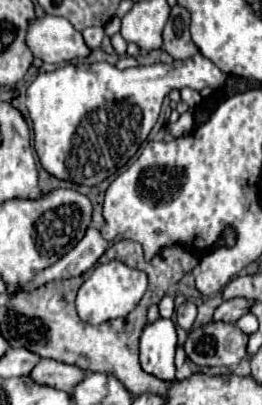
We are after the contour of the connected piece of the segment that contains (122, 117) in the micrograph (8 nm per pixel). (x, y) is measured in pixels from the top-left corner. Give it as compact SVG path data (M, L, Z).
M196 53L184 61L174 61L170 65L146 65L128 67L124 71L110 63L68 63L50 73L40 73L26 91L26 109L32 119L34 147L40 157L42 167L56 179L64 179L78 185L98 185L106 177L114 175L146 141L148 133L156 125L164 97L172 89L190 87L202 91L204 87L220 89L226 83L226 73L222 73L210 59Z

